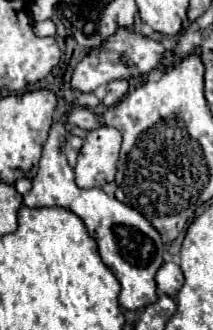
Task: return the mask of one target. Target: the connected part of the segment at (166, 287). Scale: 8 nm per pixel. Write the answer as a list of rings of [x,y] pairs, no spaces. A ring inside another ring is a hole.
[[[166,262],[156,274],[156,282],[158,282],[158,290],[162,294],[174,298],[184,284],[184,276],[182,276],[180,266],[174,264],[174,262]]]

